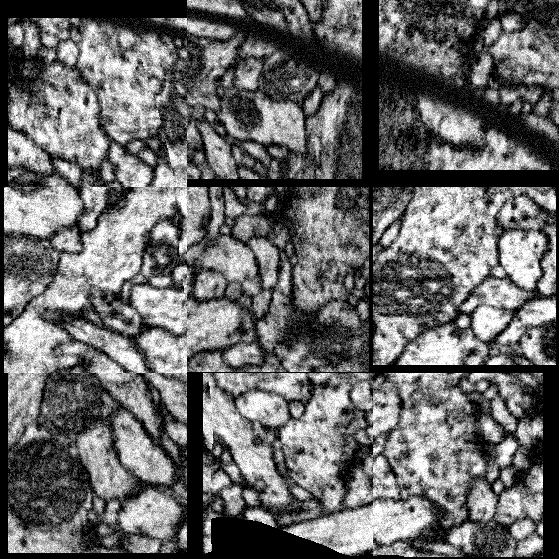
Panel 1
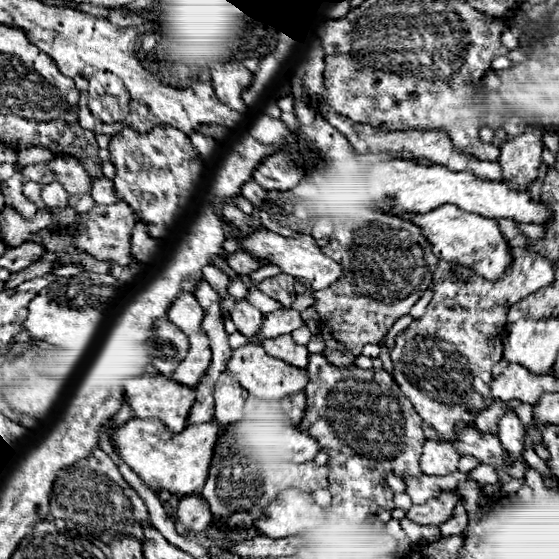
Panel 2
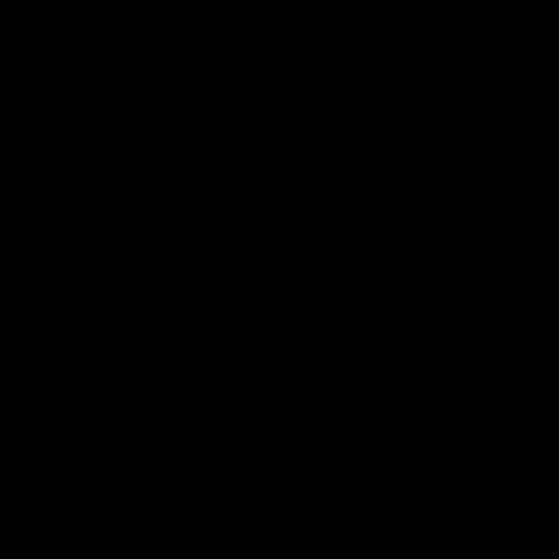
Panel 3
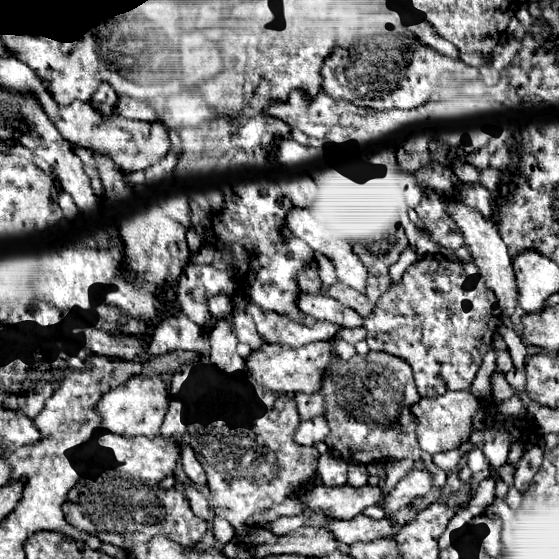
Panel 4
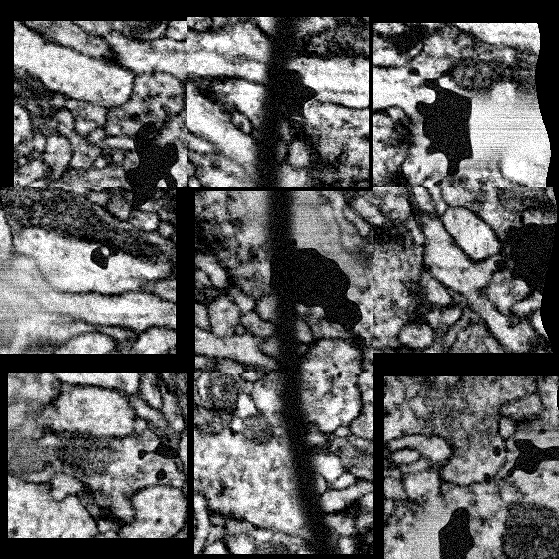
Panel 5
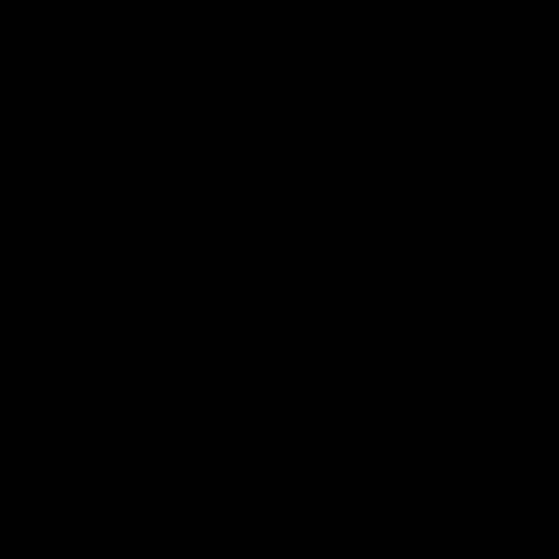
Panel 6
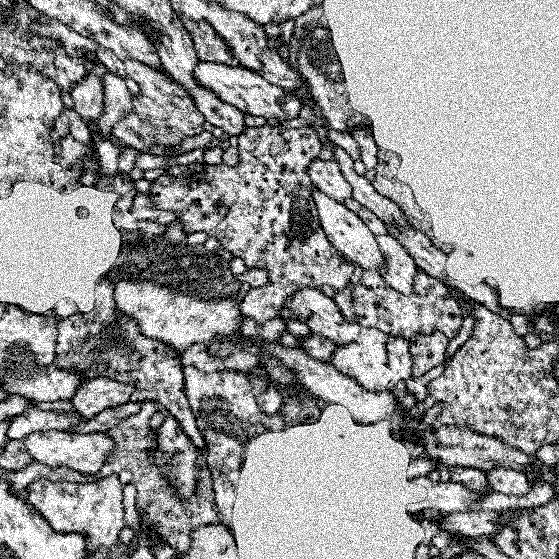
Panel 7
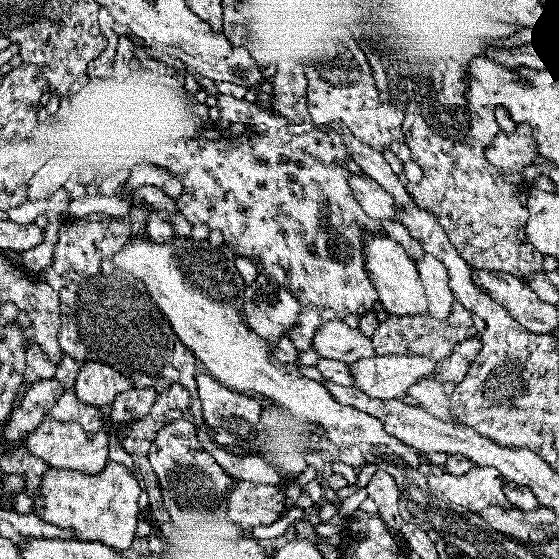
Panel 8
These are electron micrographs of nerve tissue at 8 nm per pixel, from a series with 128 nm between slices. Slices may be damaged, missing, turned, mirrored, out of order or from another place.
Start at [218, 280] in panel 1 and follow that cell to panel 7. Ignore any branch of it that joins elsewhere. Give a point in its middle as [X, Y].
[264, 302]

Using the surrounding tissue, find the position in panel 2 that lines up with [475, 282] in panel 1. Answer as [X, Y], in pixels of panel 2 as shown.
[490, 381]

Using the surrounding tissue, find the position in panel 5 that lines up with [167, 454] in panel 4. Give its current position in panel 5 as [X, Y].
[144, 404]

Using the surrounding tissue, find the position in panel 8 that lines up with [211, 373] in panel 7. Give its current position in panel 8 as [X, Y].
[220, 385]

